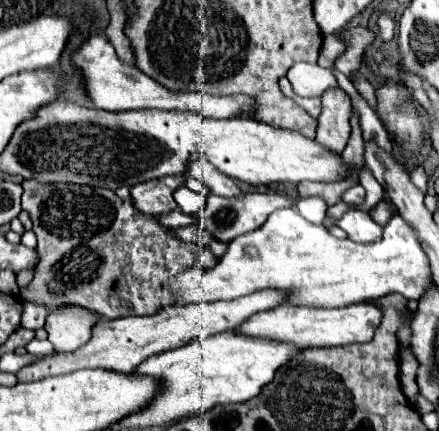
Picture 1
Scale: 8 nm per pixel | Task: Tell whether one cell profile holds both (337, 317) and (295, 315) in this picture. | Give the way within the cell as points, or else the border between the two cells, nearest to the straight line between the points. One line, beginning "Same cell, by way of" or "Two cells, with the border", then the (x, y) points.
Same cell, by way of (316, 316)

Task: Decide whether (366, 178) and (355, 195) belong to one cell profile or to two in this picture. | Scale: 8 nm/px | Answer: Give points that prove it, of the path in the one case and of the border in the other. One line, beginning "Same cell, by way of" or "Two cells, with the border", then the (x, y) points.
Two cells, with the border (355, 207), (360, 206), (365, 200), (365, 189), (363, 188), (362, 184), (359, 183)

